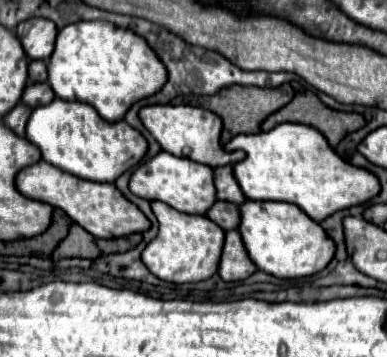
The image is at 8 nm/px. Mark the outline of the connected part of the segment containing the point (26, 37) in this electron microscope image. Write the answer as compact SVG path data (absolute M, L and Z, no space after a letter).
M34 17L30 21L22 21L18 25L16 35L22 41L22 47L30 59L48 59L54 51L54 41L56 41L56 25L50 19L44 17Z

